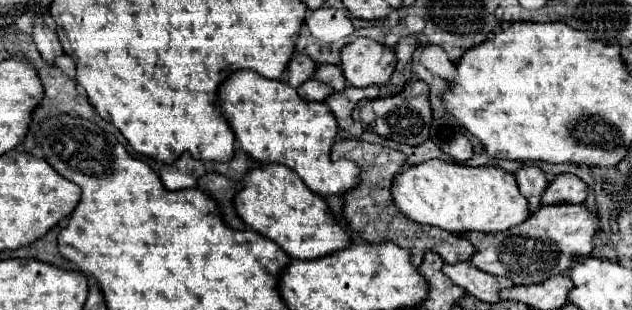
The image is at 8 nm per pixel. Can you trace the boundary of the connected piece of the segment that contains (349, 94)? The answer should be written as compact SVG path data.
M371 85L371 87L365 87L365 89L359 89L359 87L347 87L343 89L341 93L333 93L325 99L325 103L331 107L331 111L335 113L337 117L337 123L341 129L349 131L351 135L359 137L365 127L361 121L355 121L353 119L353 109L357 107L357 103L361 101L367 101L367 99L377 99L379 97L379 87L377 85Z

